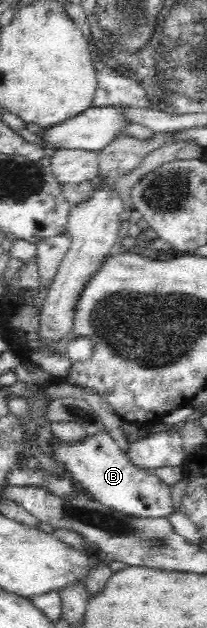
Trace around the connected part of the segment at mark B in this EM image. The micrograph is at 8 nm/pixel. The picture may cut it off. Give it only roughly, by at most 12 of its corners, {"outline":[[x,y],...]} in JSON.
{"outline":[[105,428],[51,457],[103,506],[174,512],[169,485],[135,467]]}

